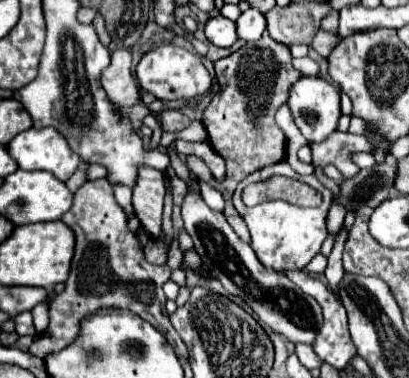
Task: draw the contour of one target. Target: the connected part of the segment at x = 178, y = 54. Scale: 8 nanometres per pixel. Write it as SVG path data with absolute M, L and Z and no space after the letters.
M166 44L158 46L142 56L142 60L136 66L136 78L142 90L154 94L162 100L180 100L180 98L196 98L200 94L206 94L212 88L212 76L200 62L200 58L184 48Z

